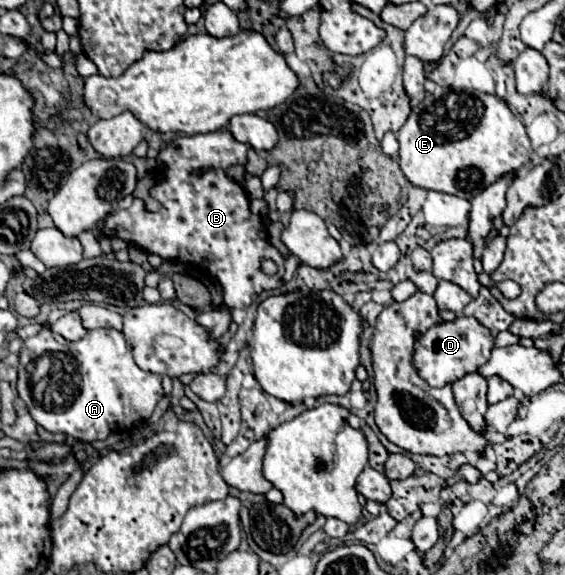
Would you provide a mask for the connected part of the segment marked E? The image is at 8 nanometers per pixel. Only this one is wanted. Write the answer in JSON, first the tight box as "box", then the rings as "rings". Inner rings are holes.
{"box":[397,90,533,200],"rings":[[[447,90],[441,94],[427,94],[411,110],[407,124],[397,132],[397,140],[401,144],[399,166],[413,186],[461,196],[465,200],[473,200],[473,196],[481,194],[501,176],[507,176],[529,164],[533,154],[533,146],[525,132],[525,126],[515,118],[507,102],[479,90]]]}

